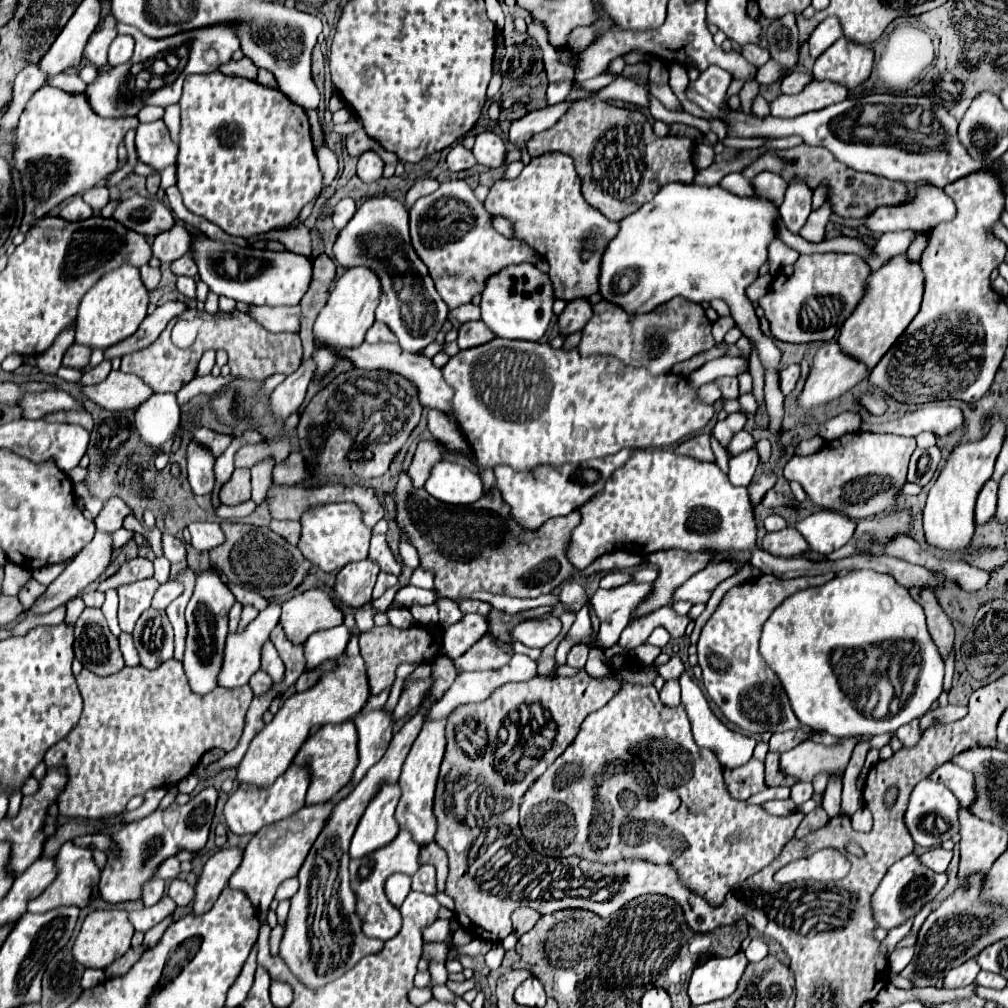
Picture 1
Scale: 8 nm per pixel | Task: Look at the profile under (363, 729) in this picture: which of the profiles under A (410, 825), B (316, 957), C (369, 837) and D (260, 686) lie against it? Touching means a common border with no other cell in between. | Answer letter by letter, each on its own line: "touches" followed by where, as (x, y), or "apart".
A: apart
B: touches (378, 760)
C: apart
D: apart

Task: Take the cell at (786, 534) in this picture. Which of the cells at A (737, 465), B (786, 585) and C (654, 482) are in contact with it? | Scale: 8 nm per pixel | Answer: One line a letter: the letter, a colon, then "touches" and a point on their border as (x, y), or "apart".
A: apart
B: apart
C: touches (780, 556)

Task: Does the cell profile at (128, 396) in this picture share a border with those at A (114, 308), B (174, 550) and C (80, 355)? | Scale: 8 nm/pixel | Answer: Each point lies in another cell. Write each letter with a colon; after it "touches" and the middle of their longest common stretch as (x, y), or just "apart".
A: apart
B: apart
C: apart

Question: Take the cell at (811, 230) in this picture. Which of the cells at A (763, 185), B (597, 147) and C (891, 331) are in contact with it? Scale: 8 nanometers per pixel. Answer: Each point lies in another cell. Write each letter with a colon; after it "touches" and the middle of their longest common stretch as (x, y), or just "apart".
A: apart
B: apart
C: apart

